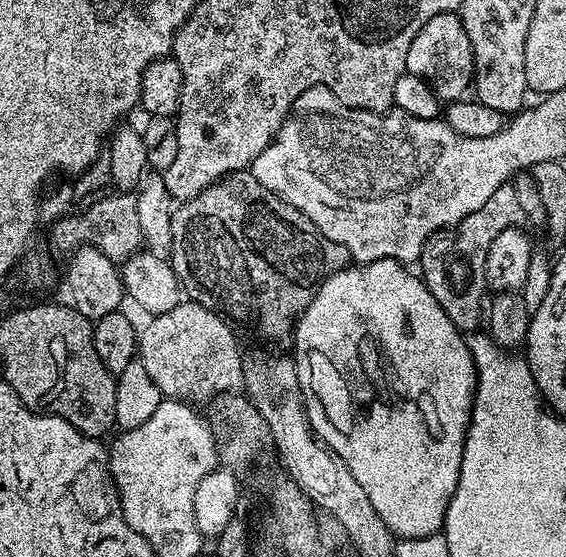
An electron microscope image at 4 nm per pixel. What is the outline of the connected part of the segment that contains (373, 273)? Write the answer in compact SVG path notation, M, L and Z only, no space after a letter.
M381 259L365 265L351 265L337 271L318 286L308 309L299 317L292 332L292 358L297 369L298 383L302 387L302 404L306 406L306 416L310 422L310 430L326 444L329 451L334 451L344 465L348 465L348 473L356 477L360 489L368 493L368 501L372 501L372 509L380 517L390 534L398 539L418 538L433 535L441 528L442 517L446 514L446 505L456 487L460 461L462 460L462 440L466 426L470 423L470 410L474 404L474 386L478 383L478 374L474 368L474 358L468 349L463 332L450 320L448 313L432 297L432 293L417 274L410 272L409 266L394 259Z

